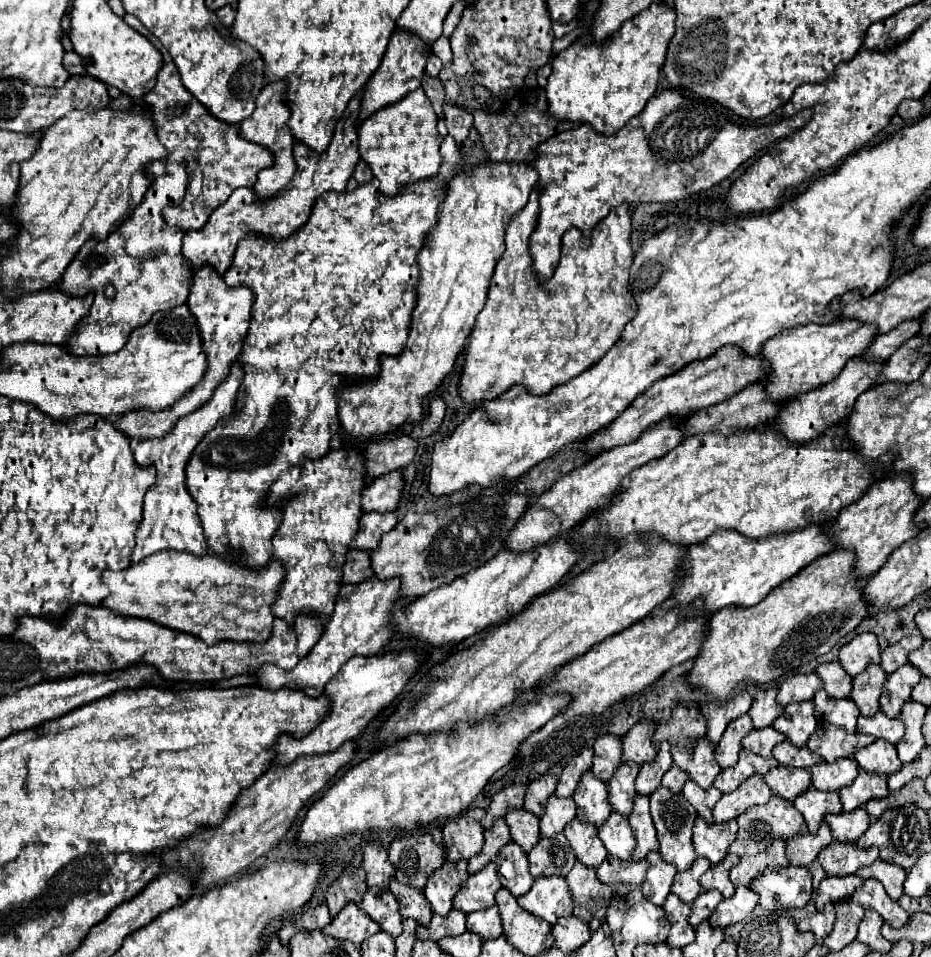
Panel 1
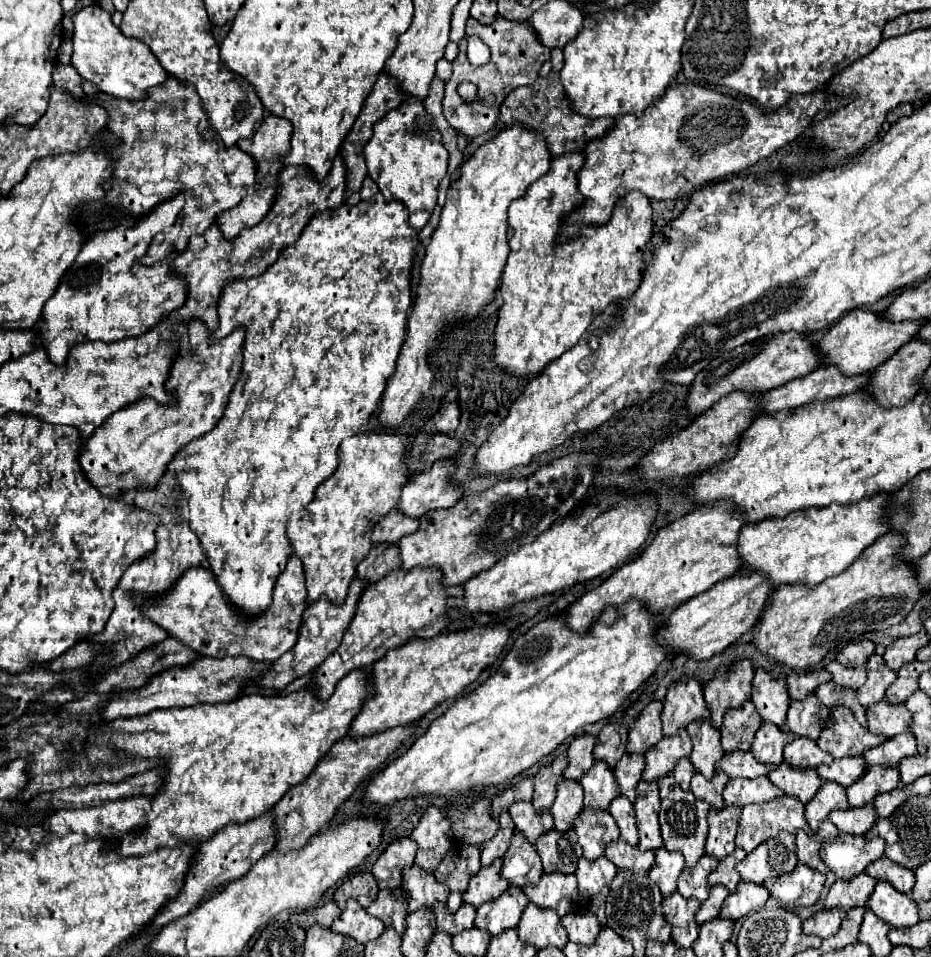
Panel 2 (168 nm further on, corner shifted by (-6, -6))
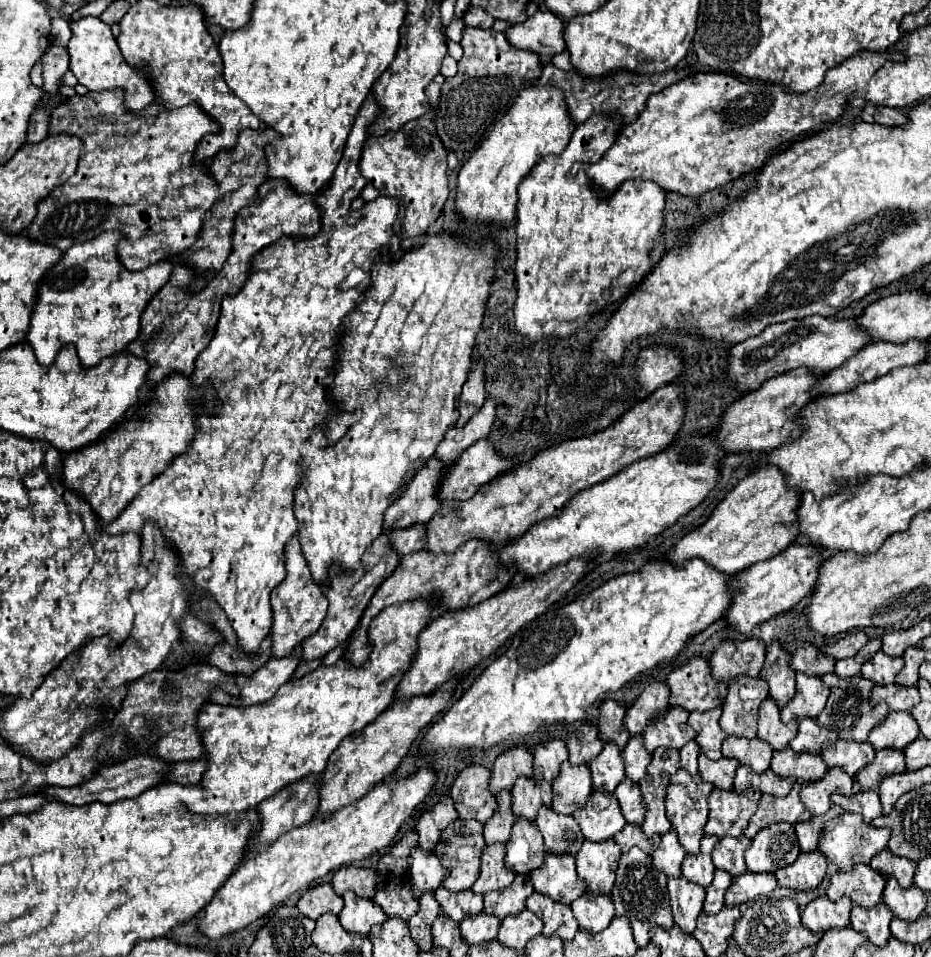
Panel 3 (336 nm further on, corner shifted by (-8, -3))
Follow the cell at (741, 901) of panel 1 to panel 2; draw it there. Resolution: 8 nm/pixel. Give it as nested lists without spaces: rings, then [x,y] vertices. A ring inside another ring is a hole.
[[[740,882],[736,894],[730,894],[720,910],[720,918],[726,920],[740,920],[744,918],[748,912],[760,908],[766,904],[768,900],[768,890],[760,884],[752,884],[752,882]]]

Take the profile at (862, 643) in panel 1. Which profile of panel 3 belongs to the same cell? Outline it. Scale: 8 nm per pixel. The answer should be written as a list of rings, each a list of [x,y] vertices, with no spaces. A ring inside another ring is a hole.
[[[850,633],[836,639],[832,645],[826,645],[824,653],[832,655],[834,659],[844,659],[844,657],[856,655],[866,643],[868,643],[868,637],[864,633]]]

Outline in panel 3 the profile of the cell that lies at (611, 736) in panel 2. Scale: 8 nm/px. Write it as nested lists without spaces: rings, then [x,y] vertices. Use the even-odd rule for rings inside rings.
[[[606,699],[600,705],[600,717],[598,717],[600,737],[604,741],[614,741],[620,749],[630,739],[630,733],[624,725],[624,713],[626,713],[624,705],[616,703],[614,699]]]

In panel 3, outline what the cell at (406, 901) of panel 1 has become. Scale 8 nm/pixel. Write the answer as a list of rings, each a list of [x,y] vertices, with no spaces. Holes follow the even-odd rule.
[[[416,847],[410,853],[408,873],[410,873],[410,883],[412,883],[412,893],[416,899],[424,891],[436,891],[448,875],[440,859],[432,851],[424,851],[420,847]]]

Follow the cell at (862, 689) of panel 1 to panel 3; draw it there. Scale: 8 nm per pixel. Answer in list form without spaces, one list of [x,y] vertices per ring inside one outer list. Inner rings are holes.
[[[876,651],[872,659],[868,659],[862,665],[862,675],[880,685],[894,683],[898,671],[902,669],[902,663],[904,663],[902,657],[890,657],[884,651]]]

